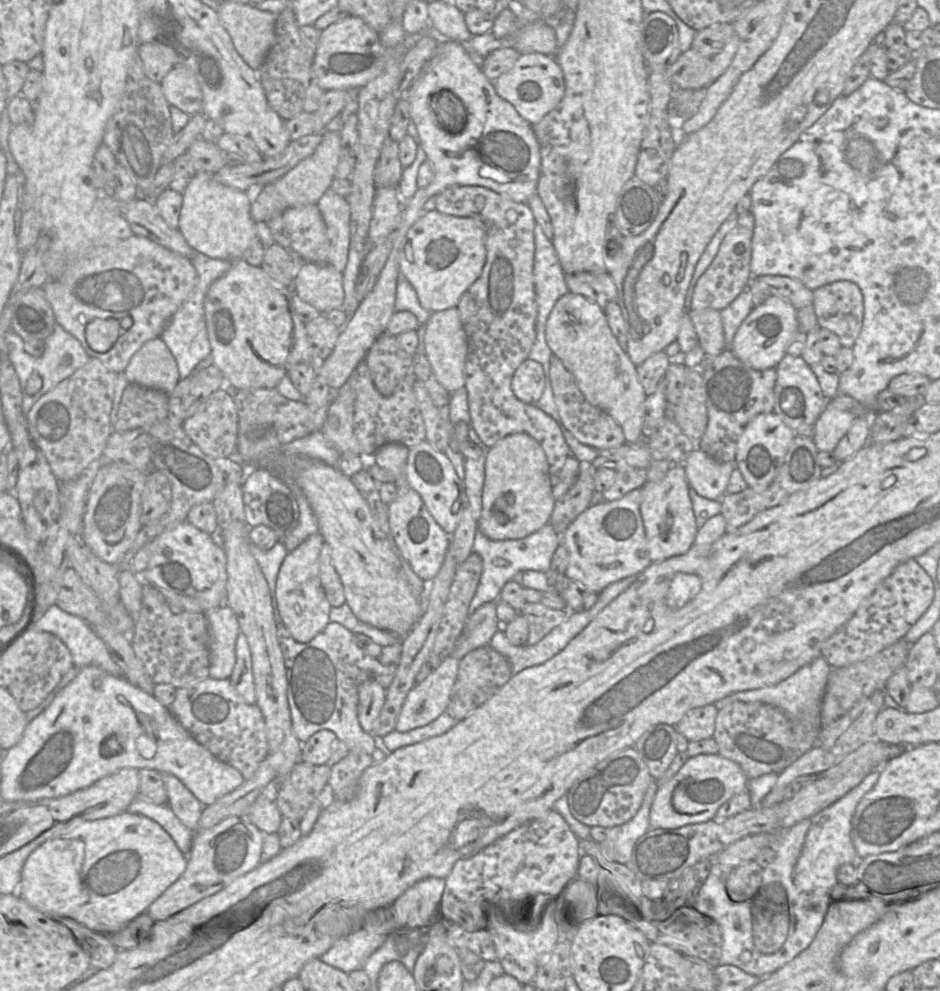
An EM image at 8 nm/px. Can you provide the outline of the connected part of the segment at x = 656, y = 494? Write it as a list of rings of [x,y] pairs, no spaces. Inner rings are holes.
[[[682,463],[673,465],[664,478],[655,482],[646,482],[643,488],[640,514],[643,520],[650,560],[660,562],[673,556],[686,553],[695,542],[698,531],[692,501],[689,495],[690,486]]]

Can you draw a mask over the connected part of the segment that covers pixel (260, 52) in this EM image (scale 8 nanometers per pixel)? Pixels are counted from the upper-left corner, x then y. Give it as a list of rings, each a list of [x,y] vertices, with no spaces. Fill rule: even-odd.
[[[231,1],[220,2],[216,11],[238,54],[249,67],[258,70],[275,42],[278,14]]]

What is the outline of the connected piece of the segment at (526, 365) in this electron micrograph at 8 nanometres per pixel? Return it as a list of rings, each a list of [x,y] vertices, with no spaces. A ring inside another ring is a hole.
[[[526,359],[515,370],[511,388],[515,396],[527,404],[536,403],[545,388],[544,370],[540,363]]]

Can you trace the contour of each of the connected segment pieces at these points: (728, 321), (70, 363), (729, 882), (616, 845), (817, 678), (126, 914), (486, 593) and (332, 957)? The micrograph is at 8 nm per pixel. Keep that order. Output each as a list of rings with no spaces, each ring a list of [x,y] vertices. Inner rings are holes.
[[[742,291],[726,308],[720,310],[725,349],[731,349],[735,334],[745,318],[755,308],[750,291]]]
[[[56,325],[52,334],[44,340],[44,345],[45,351],[40,357],[34,357],[28,354],[22,345],[19,344],[10,345],[9,347],[8,357],[20,382],[20,388],[23,394],[22,412],[25,416],[41,396],[52,390],[90,360],[90,356],[86,353],[81,343],[59,325]],[[33,374],[37,374],[42,378],[43,385],[39,392],[29,395],[26,392],[26,386]]]
[[[755,860],[743,863],[728,872],[724,885],[729,898],[744,904],[758,889],[764,877],[764,869]]]
[[[653,779],[635,816],[624,824],[606,828],[606,838],[599,843],[606,859],[632,869],[631,852],[636,841],[650,830],[650,810],[658,789],[659,784]]]
[[[820,655],[812,662],[801,667],[795,673],[778,683],[756,689],[736,691],[728,696],[723,697],[722,699],[717,700],[713,703],[713,705],[720,709],[722,708],[722,700],[727,702],[759,701],[781,709],[794,723],[809,723],[816,727],[816,729],[821,729],[821,702],[830,671],[830,665]]]
[[[122,812],[115,816],[78,823],[36,848],[24,863],[18,895],[42,912],[61,919],[77,919],[102,935],[121,930],[139,916],[185,871],[187,855],[154,820]]]
[[[549,522],[540,530],[521,539],[490,540],[478,531],[473,543],[473,553],[481,556],[483,570],[475,595],[469,605],[469,614],[485,603],[498,600],[503,586],[511,580],[519,582],[519,576],[523,571],[535,570],[544,573],[551,571],[552,556],[562,542],[561,536]]]
[[[430,877],[418,881],[392,900],[371,923],[346,936],[330,948],[320,959],[324,963],[346,973],[362,969],[365,963],[393,937],[395,929],[413,928],[416,931],[422,929],[422,922],[427,917],[427,913],[440,903],[440,888],[444,888],[444,879]]]

